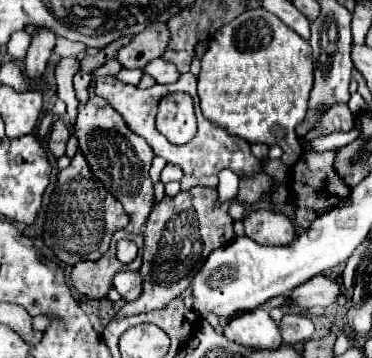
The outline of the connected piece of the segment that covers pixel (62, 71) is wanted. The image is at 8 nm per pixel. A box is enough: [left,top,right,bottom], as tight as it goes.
[55,58,79,125]

